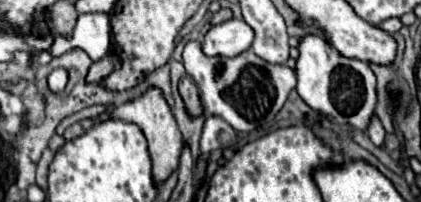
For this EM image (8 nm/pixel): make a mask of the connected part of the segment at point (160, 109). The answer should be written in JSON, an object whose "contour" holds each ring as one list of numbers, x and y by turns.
{"contour":[[150,86,148,90,144,90,142,94,138,94,134,100,128,100,122,106,114,108,114,112,106,111,96,118,85,119,73,124,66,129,63,137,66,141,72,140,81,136,92,126,109,118,120,118,126,120,126,122,134,122,134,124,140,126,140,130,144,132,144,136,148,140,148,148,150,148,150,156,152,156,152,172,154,172,156,184,162,184,178,168,178,158,180,158,180,152,182,152,182,144,184,144,182,142,182,132,180,132,180,128,178,128,178,124,174,120,172,108,168,106,168,102,166,102,166,98,164,98,164,94,162,94,160,88]]}

